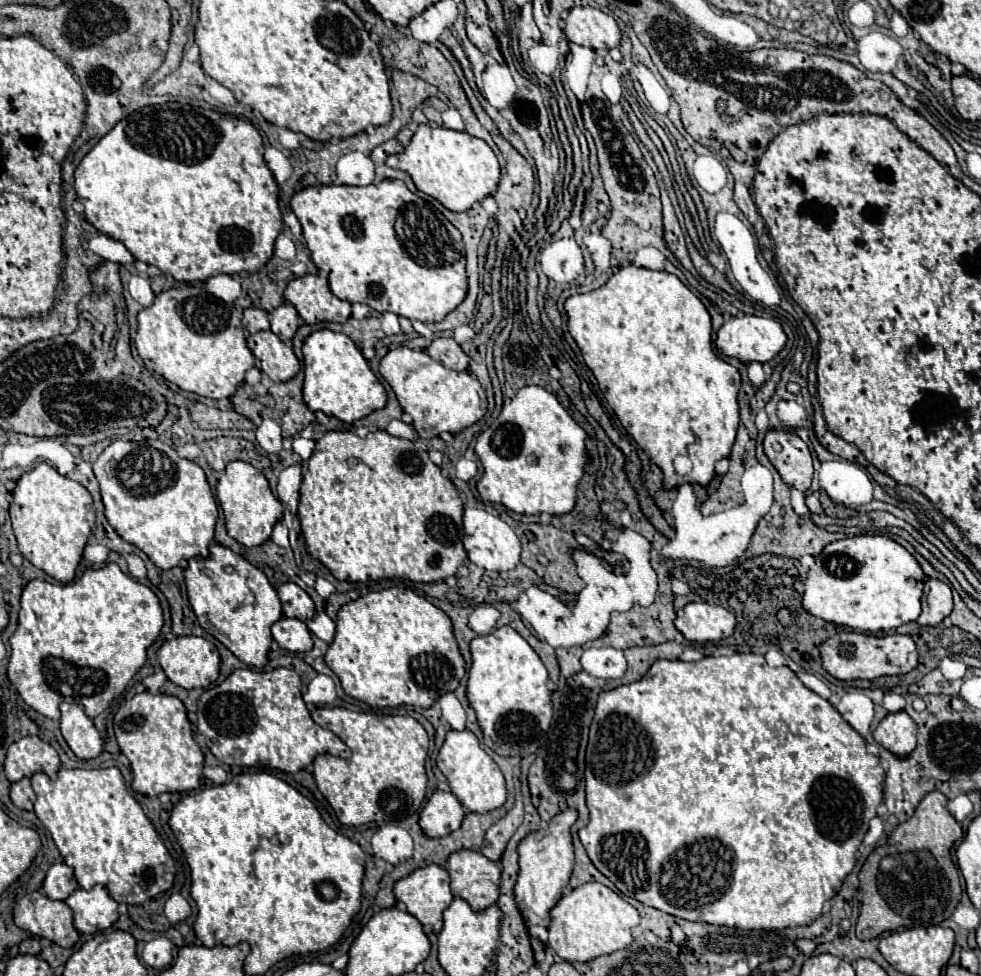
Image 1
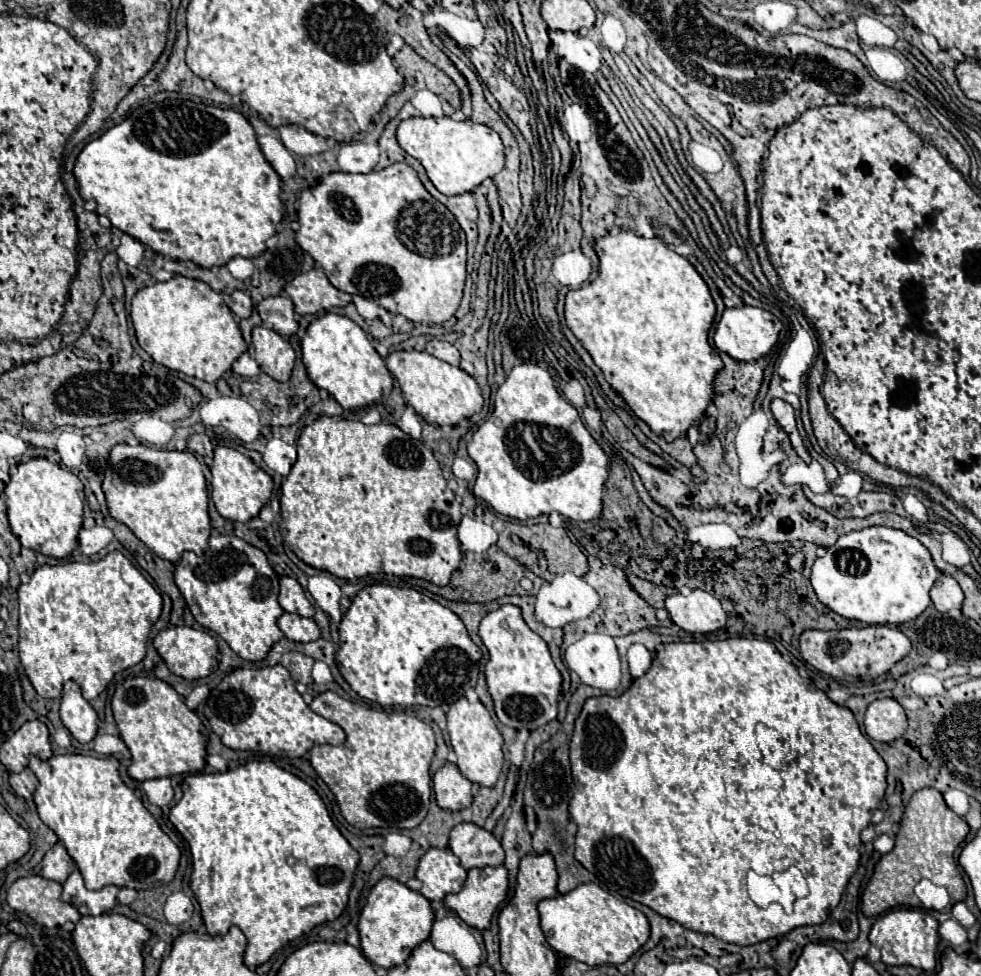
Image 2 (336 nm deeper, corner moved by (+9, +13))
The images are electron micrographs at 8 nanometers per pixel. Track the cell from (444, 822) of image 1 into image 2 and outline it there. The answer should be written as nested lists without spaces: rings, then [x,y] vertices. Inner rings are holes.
[[[446,763],[434,775],[436,801],[446,811],[460,811],[472,803],[472,783],[454,763]]]

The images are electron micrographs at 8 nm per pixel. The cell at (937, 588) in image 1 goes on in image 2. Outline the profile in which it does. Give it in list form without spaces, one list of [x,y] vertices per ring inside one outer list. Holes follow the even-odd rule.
[[[940,575],[930,591],[932,603],[938,611],[950,611],[950,609],[960,609],[964,603],[964,593],[958,585],[958,581],[950,575]]]

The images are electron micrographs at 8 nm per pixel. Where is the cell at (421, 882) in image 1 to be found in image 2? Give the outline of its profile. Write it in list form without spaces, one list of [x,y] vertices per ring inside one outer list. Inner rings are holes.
[[[430,849],[420,859],[416,877],[422,881],[420,893],[426,899],[436,901],[450,893],[458,893],[468,877],[468,871],[450,849]]]

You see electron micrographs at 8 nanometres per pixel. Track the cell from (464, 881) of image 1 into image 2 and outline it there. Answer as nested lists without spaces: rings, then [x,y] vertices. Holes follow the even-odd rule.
[[[460,823],[450,833],[450,849],[460,859],[464,869],[496,867],[504,863],[504,849],[500,841],[484,827]]]

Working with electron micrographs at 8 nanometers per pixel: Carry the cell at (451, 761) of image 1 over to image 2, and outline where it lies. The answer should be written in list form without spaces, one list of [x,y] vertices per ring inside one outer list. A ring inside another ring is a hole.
[[[460,697],[456,703],[450,705],[448,711],[448,733],[450,733],[450,743],[458,755],[458,769],[460,773],[470,779],[472,783],[478,783],[482,787],[492,787],[496,785],[496,779],[502,771],[504,765],[504,755],[502,755],[502,745],[504,737],[500,735],[494,719],[490,717],[488,709],[478,701],[478,703],[468,703],[466,697]]]

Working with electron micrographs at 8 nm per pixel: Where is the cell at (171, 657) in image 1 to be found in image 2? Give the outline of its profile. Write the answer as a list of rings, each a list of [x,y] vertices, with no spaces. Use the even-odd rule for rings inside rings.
[[[168,627],[154,637],[168,669],[182,679],[202,679],[218,667],[216,639],[192,627]]]

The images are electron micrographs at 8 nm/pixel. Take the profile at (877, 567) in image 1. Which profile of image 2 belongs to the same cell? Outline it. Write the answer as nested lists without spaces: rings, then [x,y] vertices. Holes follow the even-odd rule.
[[[868,527],[842,535],[812,565],[812,587],[818,599],[846,619],[868,625],[900,625],[916,619],[932,601],[930,589],[940,571],[930,551],[904,531]]]

